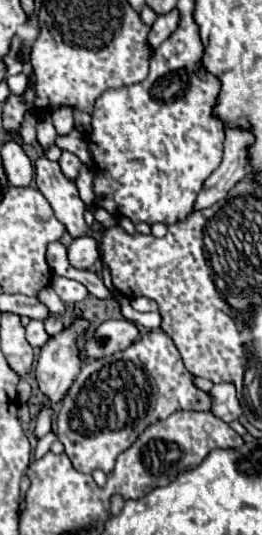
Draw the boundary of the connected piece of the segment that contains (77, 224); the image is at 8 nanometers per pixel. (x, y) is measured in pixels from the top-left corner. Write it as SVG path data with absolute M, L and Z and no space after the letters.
M41 155L35 161L35 183L37 183L37 189L51 203L55 217L65 225L67 233L73 239L87 235L89 227L83 221L85 203L79 199L75 183L71 183L61 173L59 163L49 161L45 155Z

